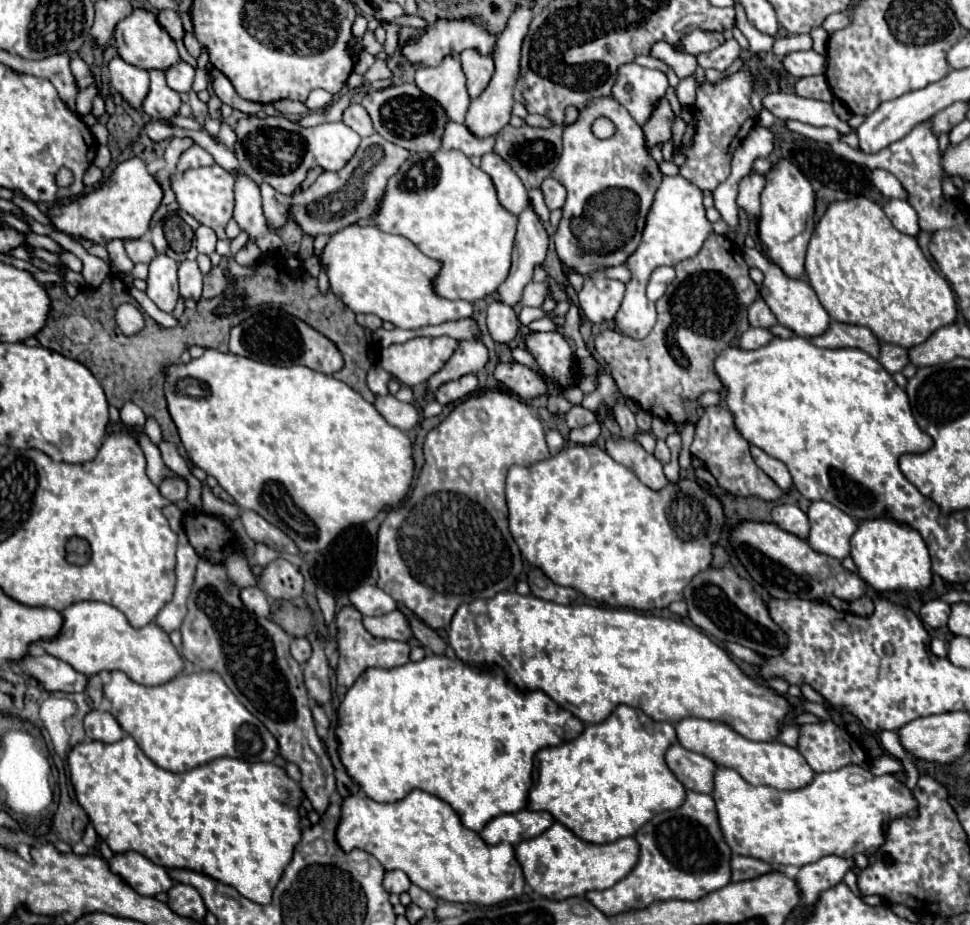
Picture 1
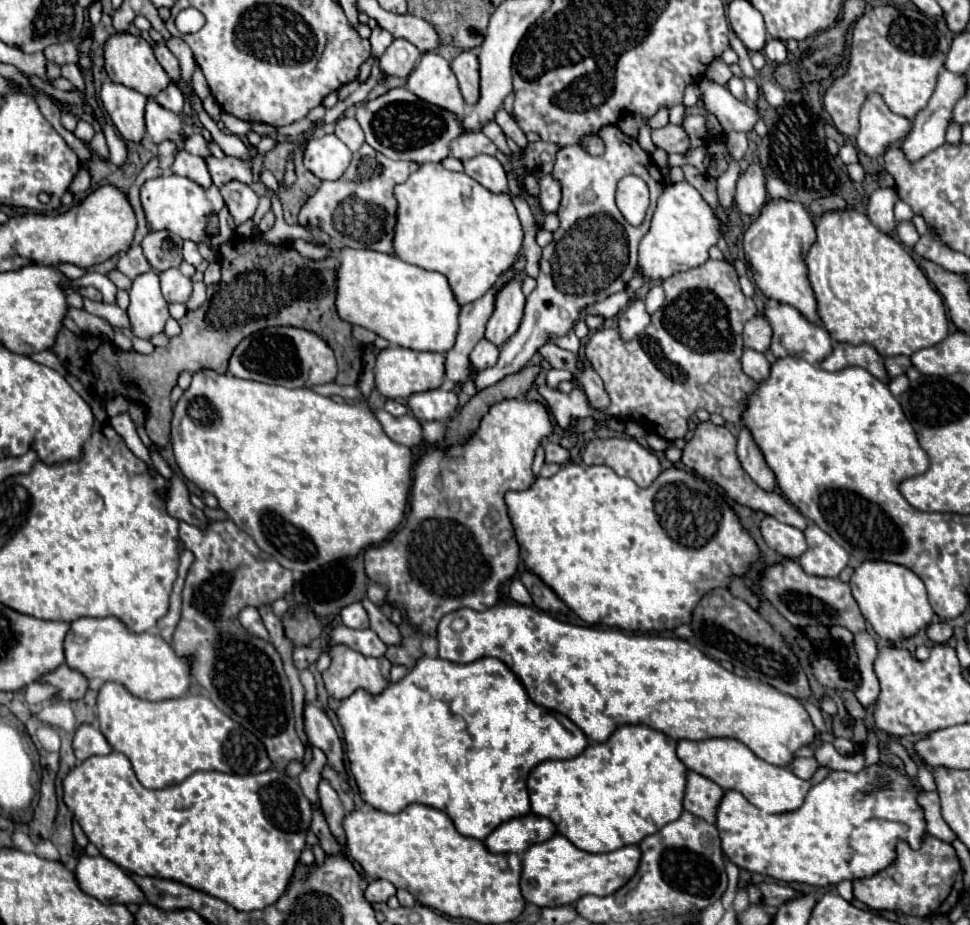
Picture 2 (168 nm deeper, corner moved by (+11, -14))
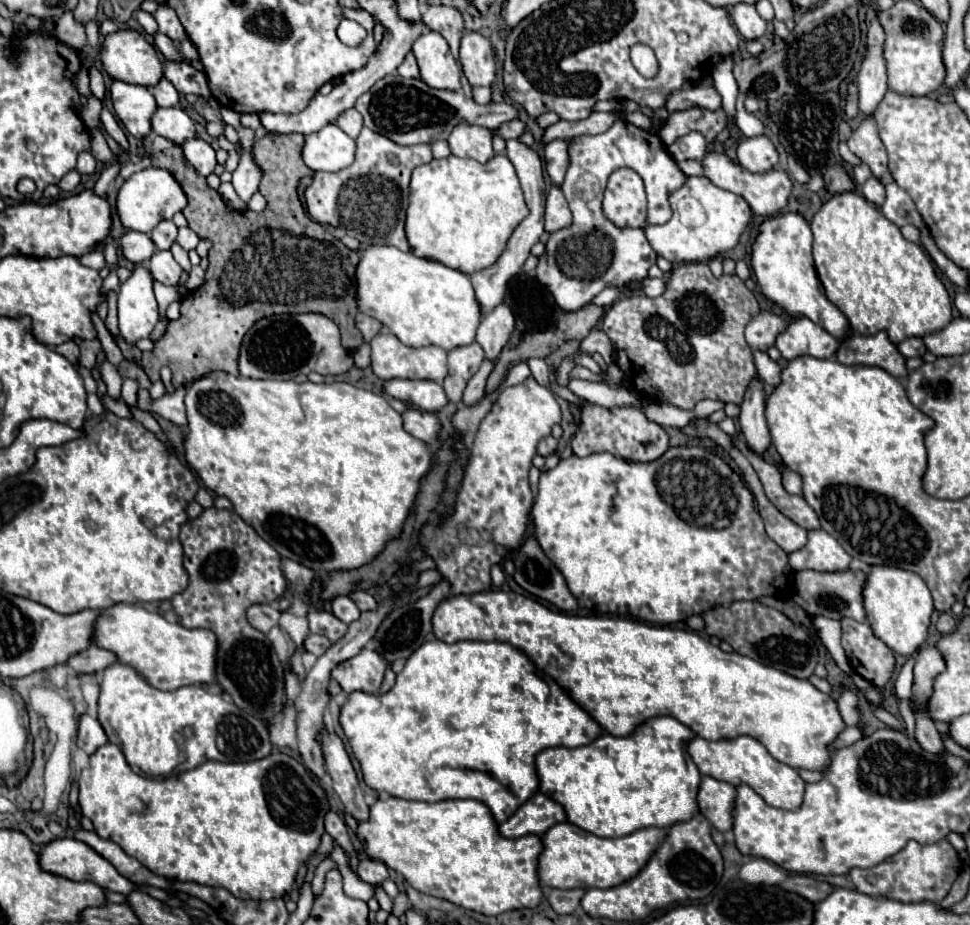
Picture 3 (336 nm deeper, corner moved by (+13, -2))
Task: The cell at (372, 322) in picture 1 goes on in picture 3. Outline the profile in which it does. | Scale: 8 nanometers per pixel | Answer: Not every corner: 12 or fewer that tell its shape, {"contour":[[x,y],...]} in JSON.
{"contour":[[357,313],[355,321],[365,341],[379,333],[377,319]]}

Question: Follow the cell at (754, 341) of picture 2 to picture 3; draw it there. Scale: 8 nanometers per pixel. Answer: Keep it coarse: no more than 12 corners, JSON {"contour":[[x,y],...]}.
{"contour":[[761,311],[745,327],[751,349],[767,351],[785,319]]}

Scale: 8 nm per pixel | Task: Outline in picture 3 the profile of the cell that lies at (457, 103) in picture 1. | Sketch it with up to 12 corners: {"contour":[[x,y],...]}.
{"contour":[[425,31],[415,43],[421,79],[461,91],[447,41]]}

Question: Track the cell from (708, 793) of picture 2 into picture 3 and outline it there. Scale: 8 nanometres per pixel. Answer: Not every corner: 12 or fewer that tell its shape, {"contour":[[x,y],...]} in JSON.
{"contour":[[703,775],[697,805],[717,831],[731,829],[735,787]]}

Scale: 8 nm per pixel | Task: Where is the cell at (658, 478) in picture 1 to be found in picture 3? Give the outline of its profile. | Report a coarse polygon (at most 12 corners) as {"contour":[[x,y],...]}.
{"contour":[[581,407],[577,457],[651,463],[669,449],[641,409]]}

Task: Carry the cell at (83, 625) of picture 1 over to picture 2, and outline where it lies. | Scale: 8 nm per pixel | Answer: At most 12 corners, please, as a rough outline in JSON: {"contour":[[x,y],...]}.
{"contour":[[81,617],[67,665],[147,701],[183,697],[191,657],[117,617]]}

